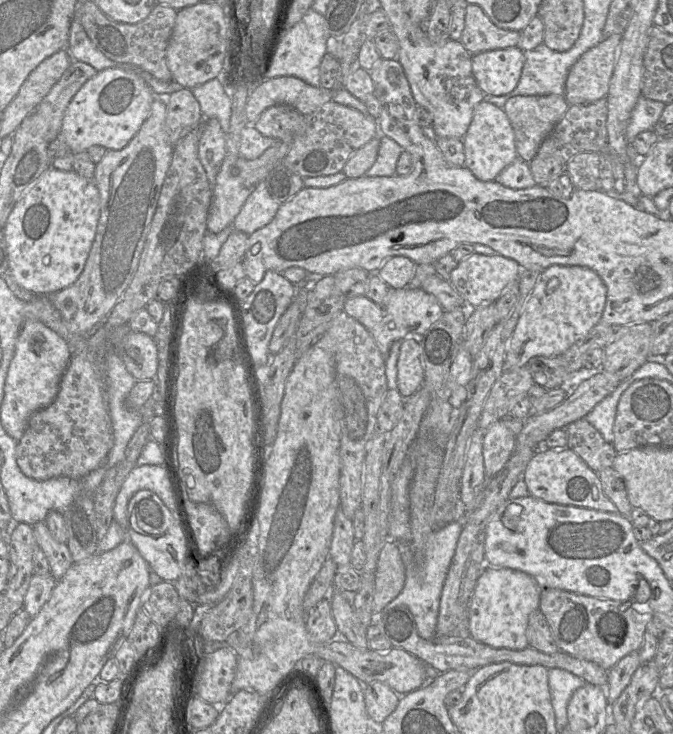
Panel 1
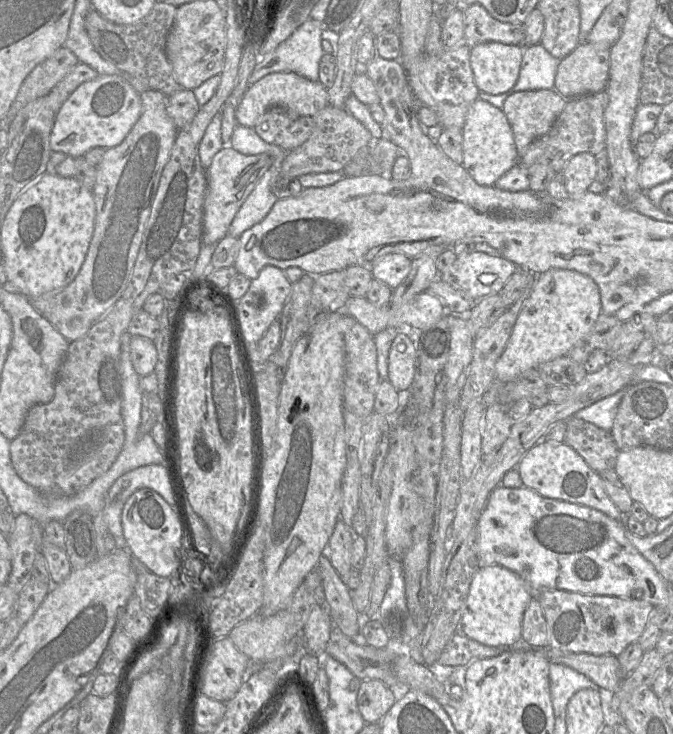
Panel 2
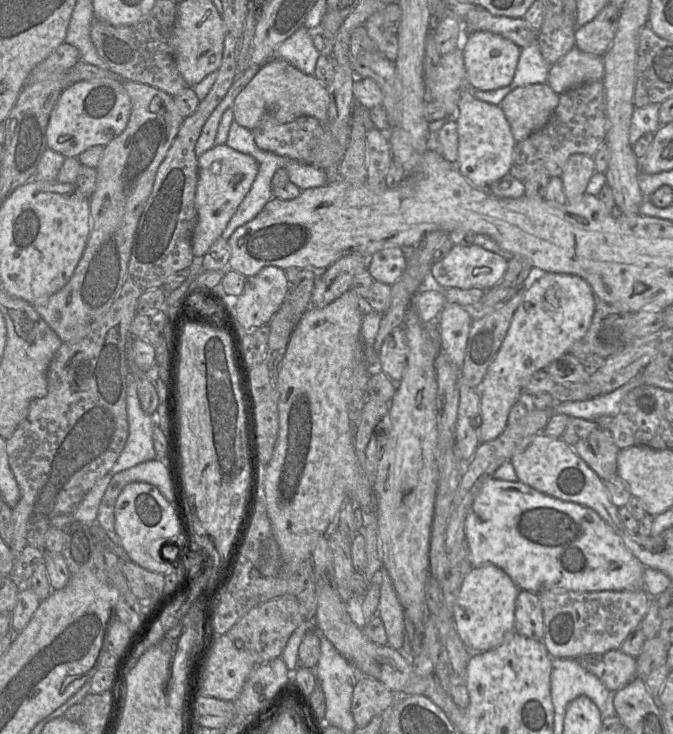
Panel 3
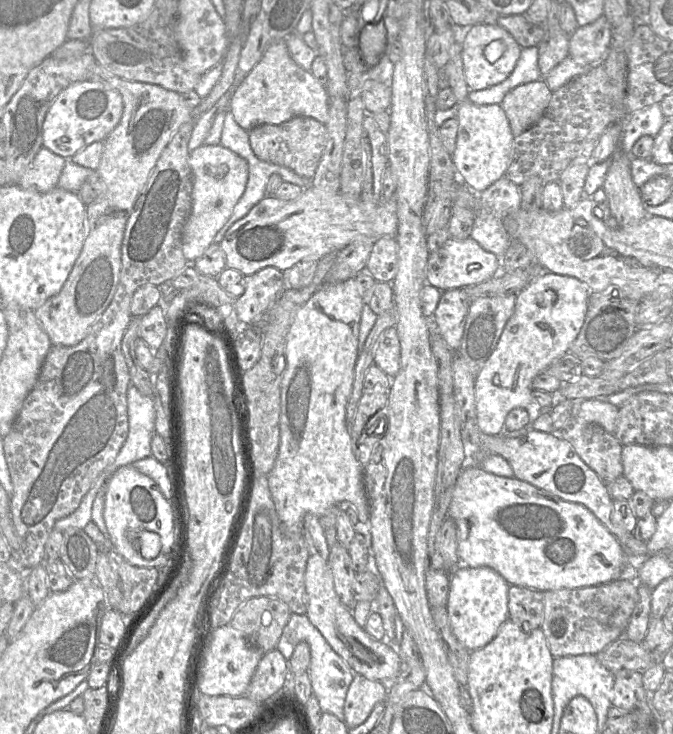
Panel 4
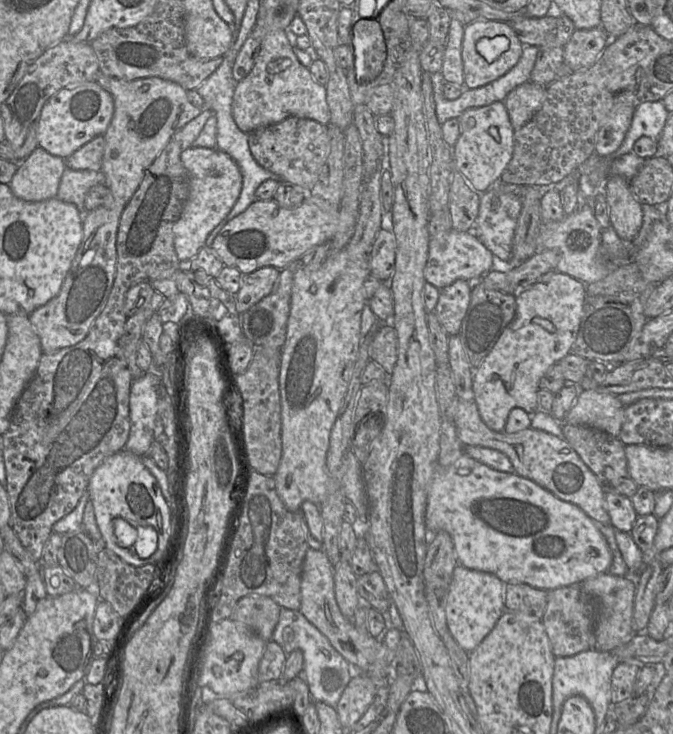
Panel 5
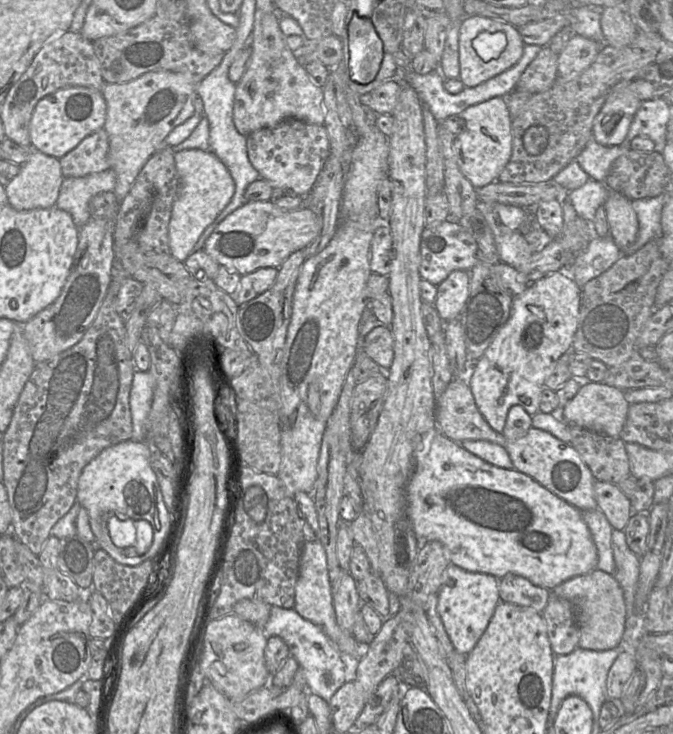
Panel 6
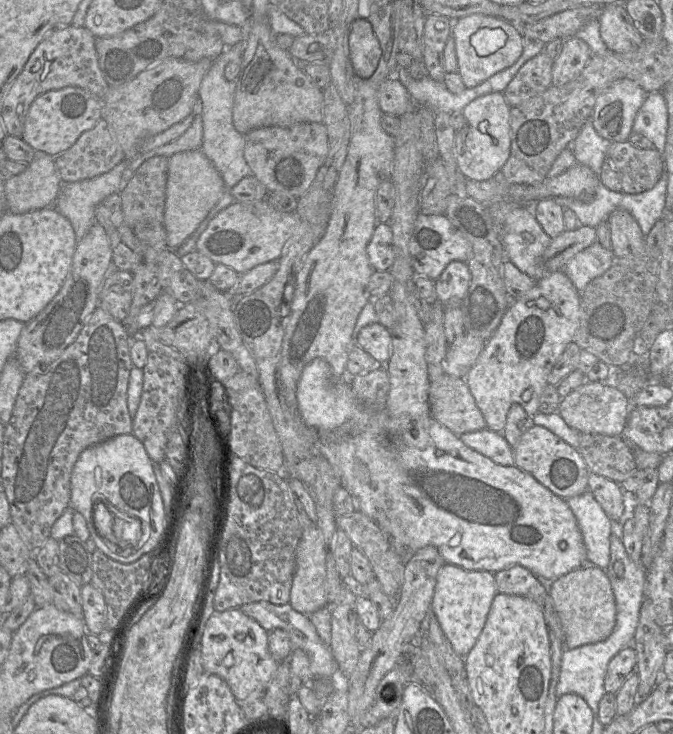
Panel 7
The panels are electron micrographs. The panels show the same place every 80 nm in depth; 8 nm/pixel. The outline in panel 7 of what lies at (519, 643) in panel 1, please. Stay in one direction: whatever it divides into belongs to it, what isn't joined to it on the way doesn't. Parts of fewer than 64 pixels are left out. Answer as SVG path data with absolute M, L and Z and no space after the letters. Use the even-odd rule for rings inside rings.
M445 563L438 572L430 612L436 617L455 653L464 660L483 630L497 592L491 572L467 571L449 563Z

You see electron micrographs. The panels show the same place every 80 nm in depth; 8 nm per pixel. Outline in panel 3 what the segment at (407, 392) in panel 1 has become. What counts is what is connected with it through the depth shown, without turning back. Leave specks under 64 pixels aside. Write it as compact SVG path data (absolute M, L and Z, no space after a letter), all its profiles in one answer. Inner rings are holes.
M403 327L394 328L384 339L380 349L381 371L390 380L399 382L406 369L408 346Z

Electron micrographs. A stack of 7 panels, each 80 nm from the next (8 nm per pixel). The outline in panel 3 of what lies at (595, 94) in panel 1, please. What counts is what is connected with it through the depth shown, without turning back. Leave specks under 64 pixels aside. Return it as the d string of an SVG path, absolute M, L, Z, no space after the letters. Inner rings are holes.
M574 46L566 55L550 66L547 84L560 95L590 81L603 81L603 76L603 57L583 52Z

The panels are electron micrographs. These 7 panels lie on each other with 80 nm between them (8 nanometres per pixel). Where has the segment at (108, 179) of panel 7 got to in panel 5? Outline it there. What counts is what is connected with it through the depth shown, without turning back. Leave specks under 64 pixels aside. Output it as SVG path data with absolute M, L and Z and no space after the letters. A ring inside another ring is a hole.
M65 165L63 175L57 192L57 198L63 202L75 205L82 215L83 221L85 217L84 199L89 189L97 184L105 184L105 176L102 171L92 170L72 170Z

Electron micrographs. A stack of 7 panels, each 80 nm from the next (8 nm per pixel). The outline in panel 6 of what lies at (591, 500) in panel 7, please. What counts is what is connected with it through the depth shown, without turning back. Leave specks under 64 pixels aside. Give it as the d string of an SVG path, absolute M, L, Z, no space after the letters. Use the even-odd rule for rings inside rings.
M600 509L582 511L582 518L597 549L597 569L614 576L615 564L611 544L613 527Z

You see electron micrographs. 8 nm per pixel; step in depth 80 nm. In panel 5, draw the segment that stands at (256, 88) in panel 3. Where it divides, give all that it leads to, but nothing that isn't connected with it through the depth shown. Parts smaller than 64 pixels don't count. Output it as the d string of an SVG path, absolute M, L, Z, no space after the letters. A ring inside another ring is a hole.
M276 29L264 37L252 70L235 85L232 116L244 133L279 123L290 116L330 124L326 86L317 83L309 69L298 61L285 30Z

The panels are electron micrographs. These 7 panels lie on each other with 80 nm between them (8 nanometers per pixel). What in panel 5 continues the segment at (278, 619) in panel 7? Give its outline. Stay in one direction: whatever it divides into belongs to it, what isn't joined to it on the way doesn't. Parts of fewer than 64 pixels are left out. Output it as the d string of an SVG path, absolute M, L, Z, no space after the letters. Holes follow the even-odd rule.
M281 608L271 640L279 644L288 656L294 650L303 653L302 676L314 702L324 702L336 710L338 701L349 683L349 663L299 610Z

